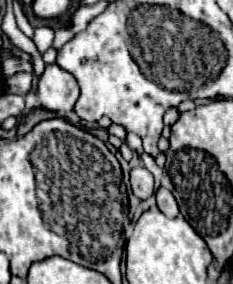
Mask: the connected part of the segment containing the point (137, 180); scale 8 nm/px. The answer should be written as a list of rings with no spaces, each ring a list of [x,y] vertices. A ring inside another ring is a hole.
[[[138,166],[138,168],[132,168],[130,172],[130,186],[132,186],[132,192],[140,198],[140,200],[146,200],[154,194],[154,178],[152,174]]]

